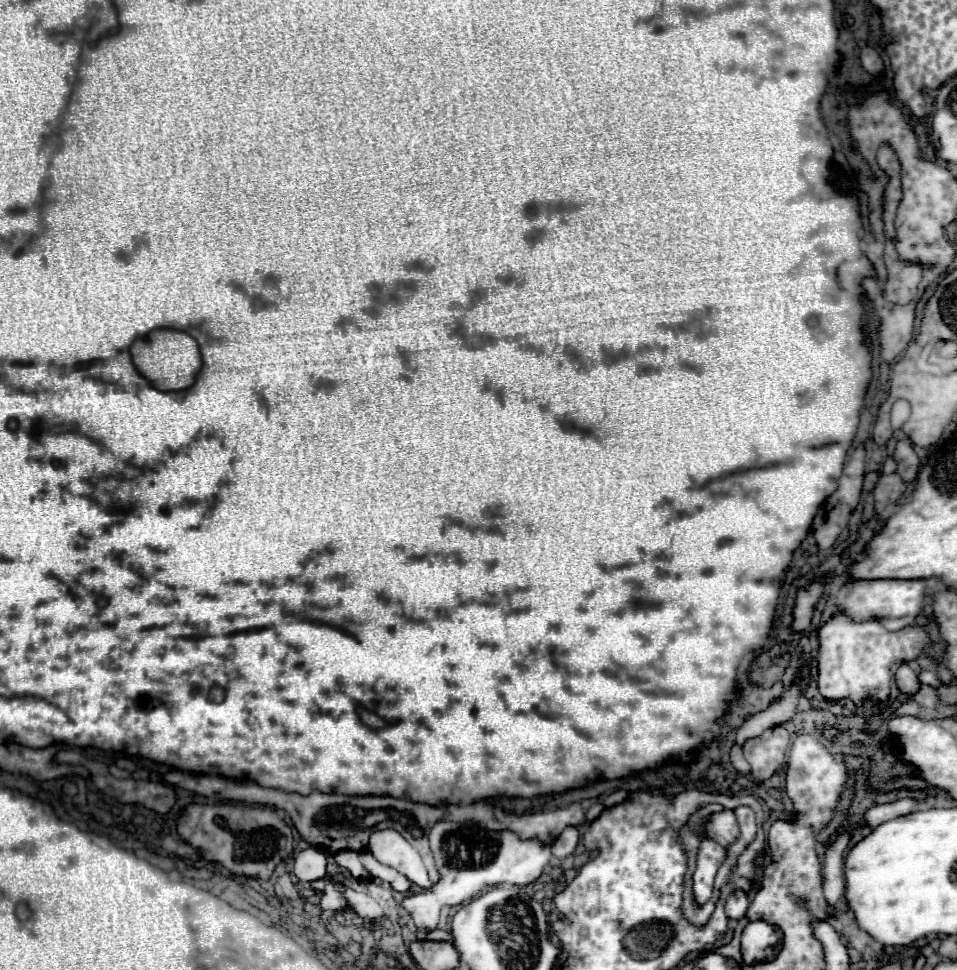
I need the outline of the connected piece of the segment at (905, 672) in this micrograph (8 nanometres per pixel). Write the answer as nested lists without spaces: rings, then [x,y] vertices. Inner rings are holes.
[[[908,663],[898,665],[894,679],[896,679],[896,685],[898,685],[898,689],[900,689],[902,693],[916,693],[918,687],[920,687],[918,675],[916,675],[914,669],[910,669]]]

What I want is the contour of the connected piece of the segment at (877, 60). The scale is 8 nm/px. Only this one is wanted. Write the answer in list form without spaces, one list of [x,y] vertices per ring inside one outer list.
[[[866,47],[862,49],[860,53],[860,61],[862,61],[862,67],[870,73],[870,75],[880,75],[884,71],[884,61],[880,57],[880,53],[872,47]]]

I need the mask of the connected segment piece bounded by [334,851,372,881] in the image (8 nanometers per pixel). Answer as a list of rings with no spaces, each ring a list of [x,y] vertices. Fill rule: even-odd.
[[[338,851],[338,853],[334,855],[334,859],[336,859],[338,865],[346,867],[346,869],[352,873],[354,879],[372,881],[372,875],[370,875],[370,873],[364,869],[364,865],[358,861],[358,853],[354,853],[354,851]]]

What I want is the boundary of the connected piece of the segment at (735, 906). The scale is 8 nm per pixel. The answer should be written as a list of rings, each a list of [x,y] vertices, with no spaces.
[[[736,889],[728,899],[726,899],[726,915],[730,917],[730,919],[740,919],[740,917],[744,917],[744,913],[746,913],[746,909],[748,909],[748,897],[746,897],[746,893],[742,891],[742,889]]]

